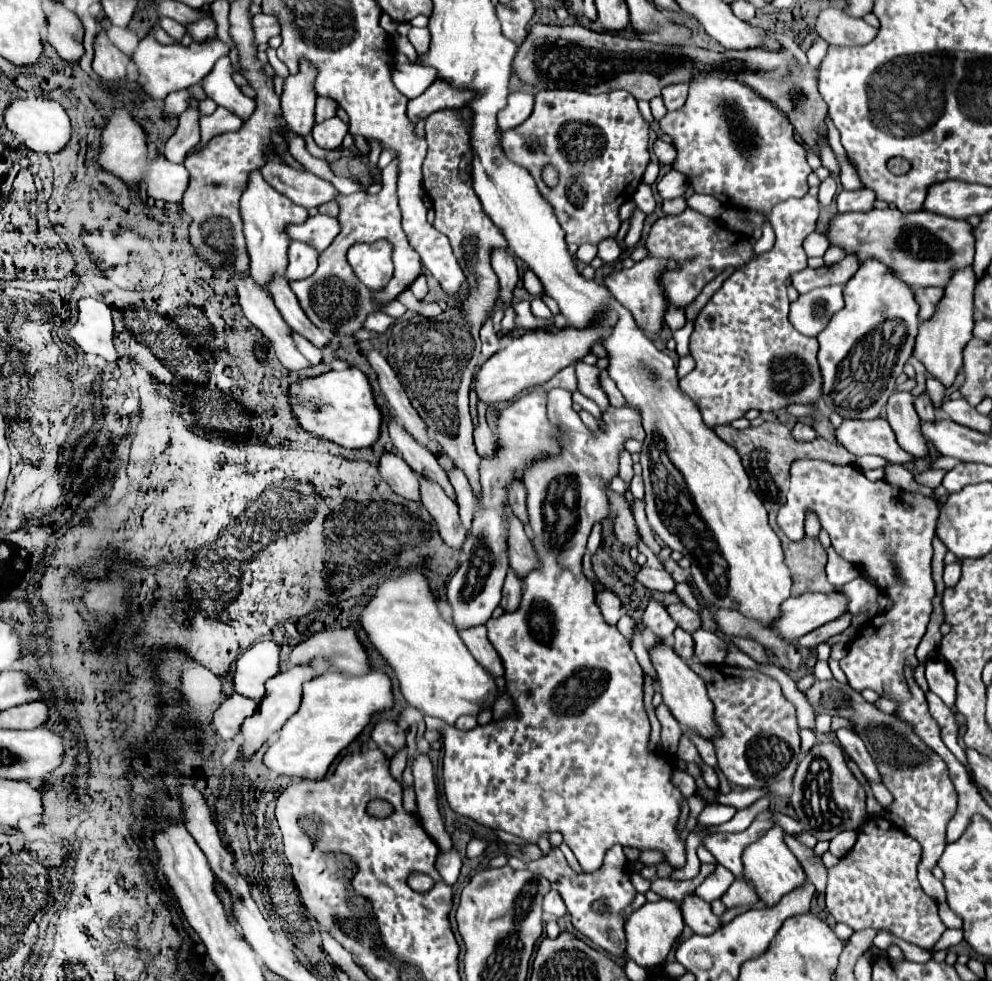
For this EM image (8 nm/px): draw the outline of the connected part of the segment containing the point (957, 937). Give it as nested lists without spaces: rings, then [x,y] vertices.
[[[945,930],[943,936],[939,938],[939,942],[933,946],[935,952],[939,950],[945,950],[945,948],[951,948],[955,944],[959,944],[963,940],[963,930]]]

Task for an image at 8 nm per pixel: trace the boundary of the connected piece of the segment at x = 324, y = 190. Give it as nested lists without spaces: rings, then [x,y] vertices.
[[[269,154],[269,162],[265,168],[261,168],[261,174],[275,190],[303,208],[319,208],[321,204],[335,200],[339,194],[329,182],[311,172],[299,172],[291,168],[277,154]]]

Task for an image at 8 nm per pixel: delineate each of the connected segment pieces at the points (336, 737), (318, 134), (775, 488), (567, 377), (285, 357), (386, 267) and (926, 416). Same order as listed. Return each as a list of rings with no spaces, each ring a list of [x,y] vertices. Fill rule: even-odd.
[[[329,670],[303,686],[303,702],[297,714],[285,722],[279,740],[269,746],[263,762],[281,776],[299,776],[321,780],[329,772],[333,760],[345,750],[371,722],[375,714],[395,706],[391,678],[387,672],[369,672],[365,676],[349,676]]]
[[[329,118],[321,124],[315,124],[311,130],[311,136],[319,148],[335,150],[341,146],[347,132],[349,132],[349,128],[341,118]]]
[[[765,422],[759,428],[747,428],[747,430],[735,430],[733,426],[727,424],[727,426],[717,426],[715,434],[739,452],[743,466],[751,478],[755,494],[767,506],[773,530],[777,530],[777,524],[773,524],[777,518],[777,510],[789,492],[789,466],[791,466],[791,462],[795,462],[799,458],[819,458],[819,460],[827,460],[827,462],[835,462],[835,464],[855,464],[855,460],[857,460],[845,448],[831,444],[821,436],[815,438],[813,442],[799,442],[791,436],[787,426],[777,424],[777,422]]]
[[[569,366],[569,368],[563,368],[561,372],[557,372],[551,380],[543,382],[541,384],[543,390],[551,390],[551,388],[565,388],[569,392],[575,392],[577,390],[577,376],[575,376],[575,368]]]
[[[235,276],[235,280],[237,280],[237,294],[239,294],[239,304],[243,308],[243,314],[271,342],[271,348],[277,354],[279,362],[291,372],[311,368],[311,362],[303,354],[299,354],[291,338],[291,330],[281,318],[279,310],[275,308],[271,296],[261,288],[249,290],[245,278]]]
[[[389,242],[357,244],[347,254],[357,278],[365,282],[371,290],[381,290],[393,276],[393,260]]]
[[[919,396],[919,398],[915,398],[913,406],[915,406],[921,422],[935,422],[935,420],[937,420],[935,410],[933,410],[933,406],[931,406],[931,402],[929,402],[929,396]]]

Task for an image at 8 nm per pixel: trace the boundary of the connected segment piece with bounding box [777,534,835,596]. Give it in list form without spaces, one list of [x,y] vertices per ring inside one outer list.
[[[777,534],[785,550],[785,562],[791,570],[793,588],[791,596],[801,596],[805,592],[833,592],[825,574],[827,552],[817,538],[801,538],[797,542],[789,540],[785,534]]]

